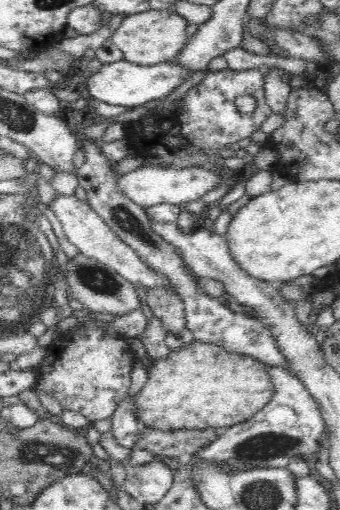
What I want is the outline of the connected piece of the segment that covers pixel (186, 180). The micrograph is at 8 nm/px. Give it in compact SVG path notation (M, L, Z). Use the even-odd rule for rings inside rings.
M143 166L131 173L119 176L119 192L125 194L128 199L134 201L137 205L151 207L159 204L187 203L188 201L197 201L210 191L221 185L221 176L213 174L204 167L183 167L175 169L174 167L161 168L158 166Z

